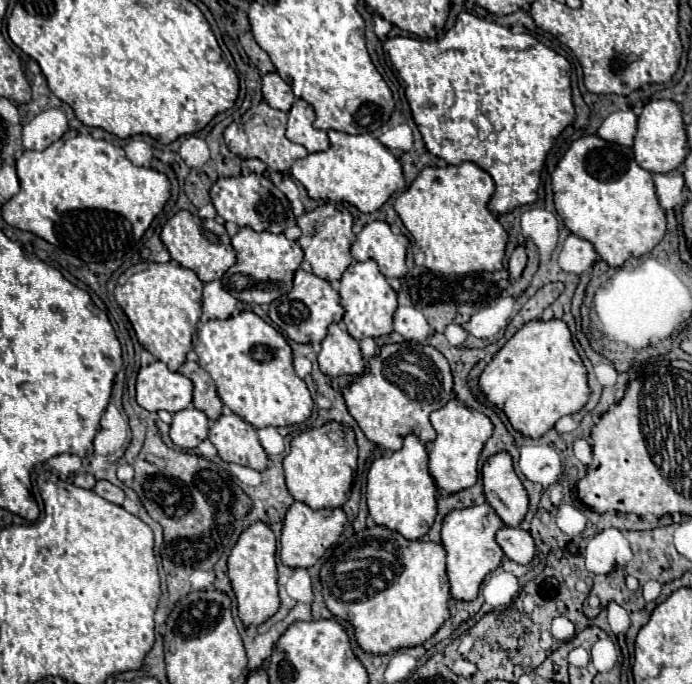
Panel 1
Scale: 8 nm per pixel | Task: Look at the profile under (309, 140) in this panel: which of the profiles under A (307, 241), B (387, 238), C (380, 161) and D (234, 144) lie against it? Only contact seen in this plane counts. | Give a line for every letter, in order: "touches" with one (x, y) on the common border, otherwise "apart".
A: apart
B: apart
C: touches (324, 149)
D: touches (290, 139)

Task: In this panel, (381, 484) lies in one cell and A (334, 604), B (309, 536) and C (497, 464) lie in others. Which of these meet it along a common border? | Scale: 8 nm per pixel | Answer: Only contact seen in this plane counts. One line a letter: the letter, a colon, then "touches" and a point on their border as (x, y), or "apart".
A: touches (399, 532)
B: apart
C: apart

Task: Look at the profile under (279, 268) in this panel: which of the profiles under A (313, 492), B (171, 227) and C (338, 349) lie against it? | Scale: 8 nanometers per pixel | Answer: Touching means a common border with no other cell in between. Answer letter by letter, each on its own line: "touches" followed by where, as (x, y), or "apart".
A: apart
B: touches (235, 257)
C: apart

